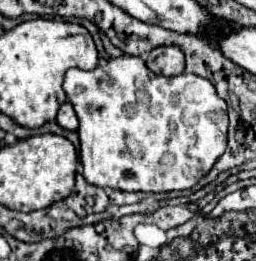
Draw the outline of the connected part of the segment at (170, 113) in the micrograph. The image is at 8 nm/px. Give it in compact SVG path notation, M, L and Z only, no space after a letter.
M140 56L110 58L94 70L70 68L66 72L64 92L78 116L80 162L86 182L124 192L172 192L192 188L226 150L228 114L226 102L216 94L210 80L196 74L178 74L172 78L156 76Z

